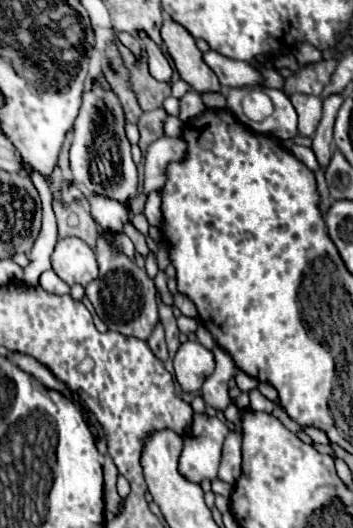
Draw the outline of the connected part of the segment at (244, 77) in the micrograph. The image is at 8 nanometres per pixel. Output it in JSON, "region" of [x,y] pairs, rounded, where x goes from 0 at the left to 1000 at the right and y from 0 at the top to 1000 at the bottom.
{"region":[[[581,98],[575,114],[615,140],[626,167],[694,167],[694,163],[745,163],[745,140],[705,117],[671,117],[626,106],[620,98]]]}

